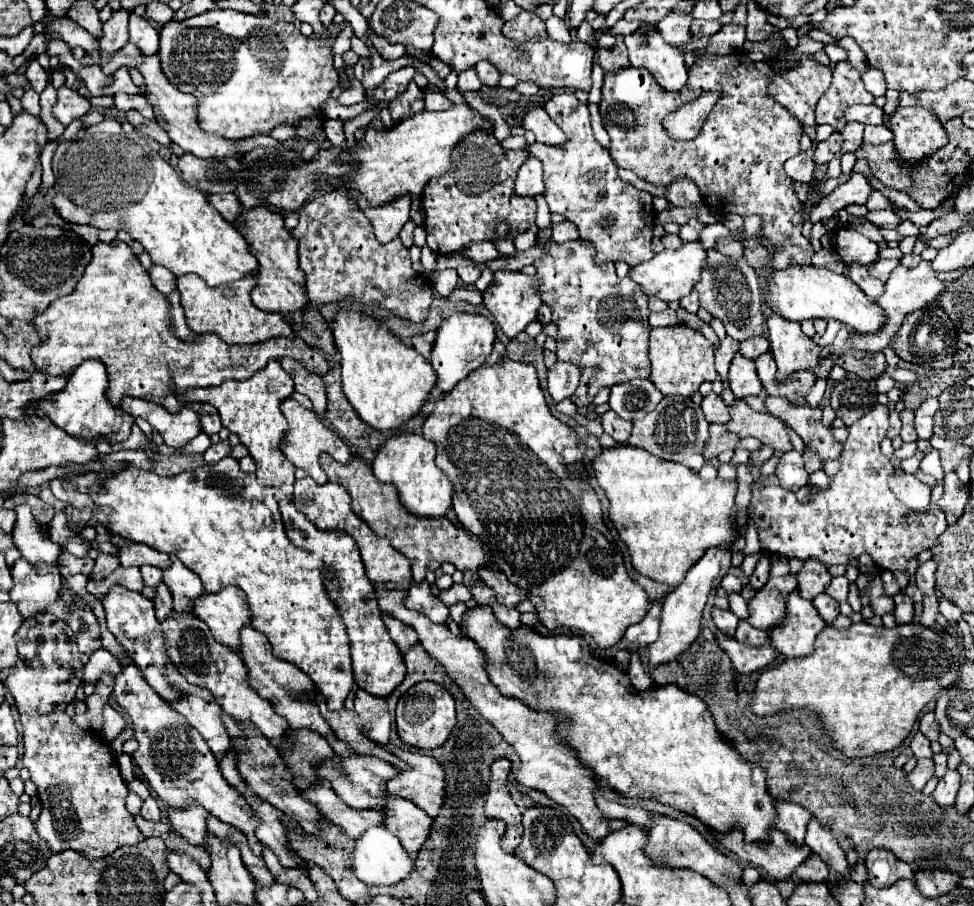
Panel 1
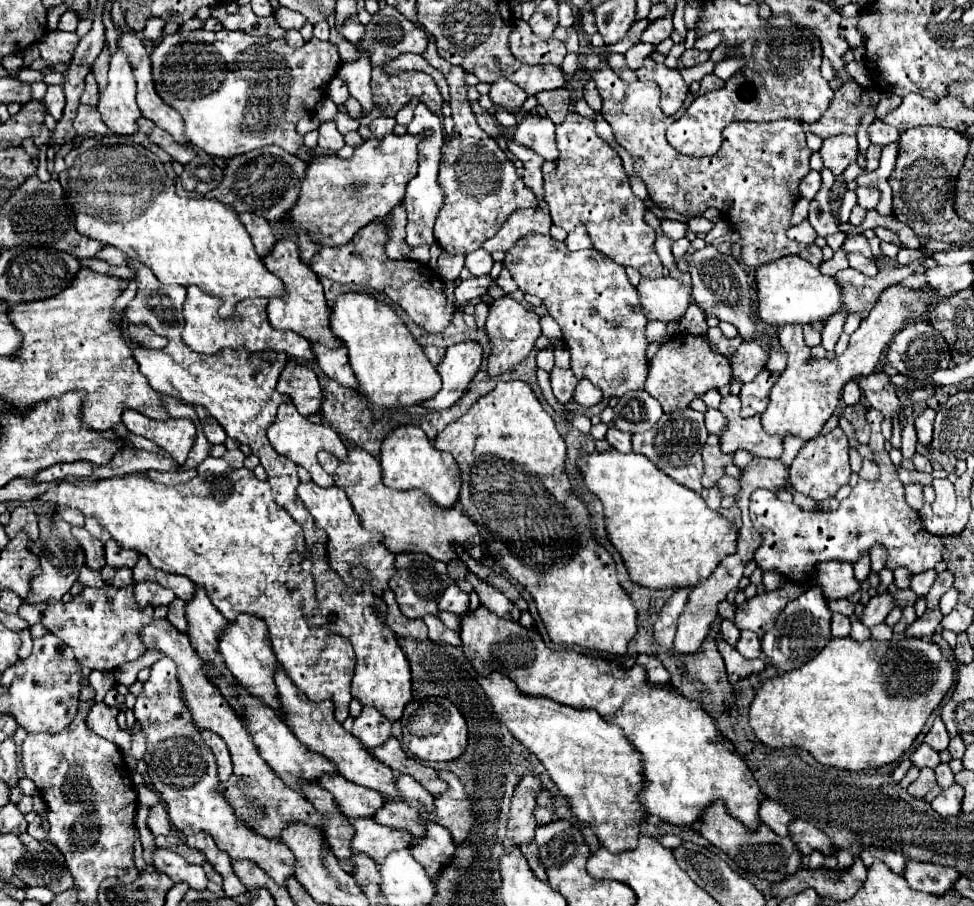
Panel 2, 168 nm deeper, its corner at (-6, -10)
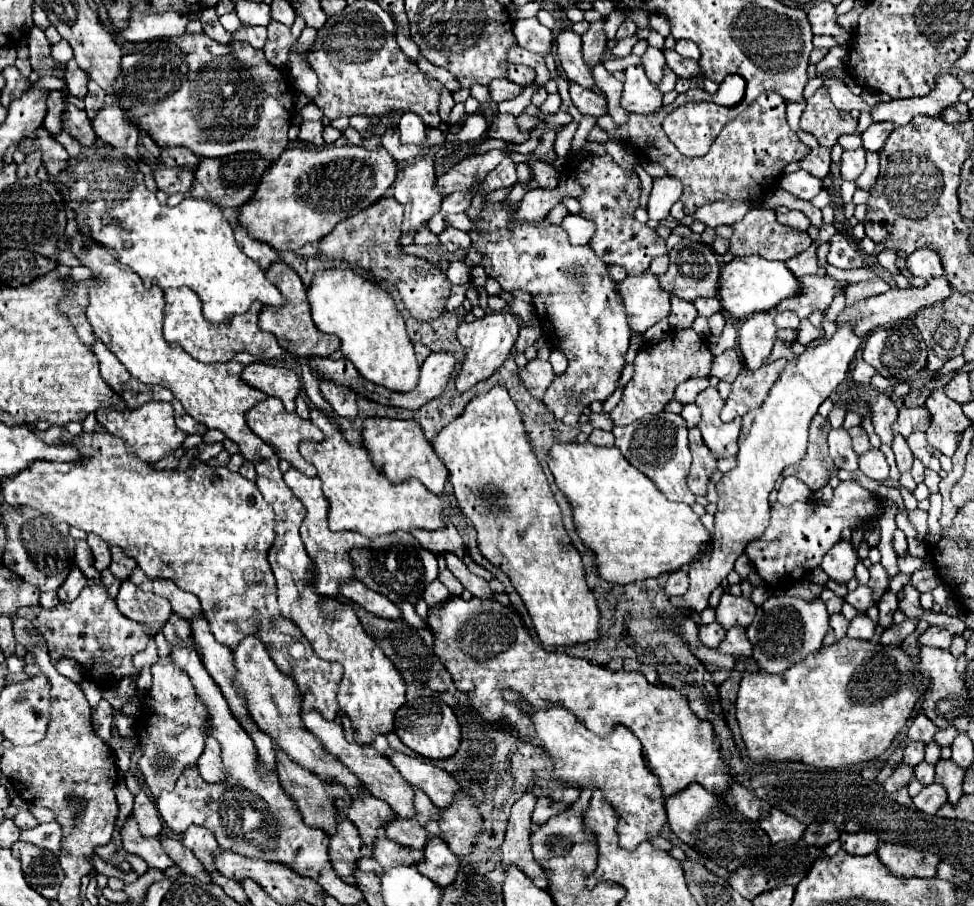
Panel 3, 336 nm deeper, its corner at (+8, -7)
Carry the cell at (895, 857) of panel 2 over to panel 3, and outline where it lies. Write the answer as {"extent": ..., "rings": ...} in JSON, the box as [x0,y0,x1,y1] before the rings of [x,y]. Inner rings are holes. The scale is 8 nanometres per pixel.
{"extent":[839,833,877,855],"rings":[[[841,833],[839,841],[851,855],[869,855],[877,851],[877,837],[873,833]]]}

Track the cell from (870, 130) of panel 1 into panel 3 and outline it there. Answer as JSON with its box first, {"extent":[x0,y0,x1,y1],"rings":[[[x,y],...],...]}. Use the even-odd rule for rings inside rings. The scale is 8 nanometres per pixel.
{"extent":[841,149,865,181],"rings":[[[855,149],[855,151],[843,151],[841,155],[841,177],[845,181],[855,181],[861,171],[865,169],[865,149]]]}

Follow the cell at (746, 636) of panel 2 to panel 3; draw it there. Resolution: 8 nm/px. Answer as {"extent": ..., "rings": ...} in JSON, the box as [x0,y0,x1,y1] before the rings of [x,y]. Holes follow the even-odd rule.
{"extent":[717,627,753,657],"rings":[[[731,627],[727,631],[727,637],[725,641],[717,647],[721,653],[727,653],[727,655],[733,655],[733,657],[739,657],[739,655],[745,655],[749,657],[753,653],[753,645],[751,641],[747,639],[747,633],[743,627]]]}

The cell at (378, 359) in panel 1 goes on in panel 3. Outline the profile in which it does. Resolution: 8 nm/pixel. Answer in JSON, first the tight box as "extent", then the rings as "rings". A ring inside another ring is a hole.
{"extent":[307,267,419,391],"rings":[[[331,267],[331,269],[319,269],[313,275],[313,281],[307,289],[307,301],[311,305],[311,315],[313,315],[317,329],[323,333],[333,333],[341,339],[343,357],[355,365],[355,369],[361,373],[361,377],[365,377],[367,381],[371,381],[375,385],[387,387],[391,391],[409,391],[409,389],[413,389],[413,385],[417,385],[419,365],[415,359],[413,343],[407,337],[405,321],[403,321],[399,309],[395,307],[395,301],[389,295],[389,291],[385,291],[381,285],[365,279],[351,267]]]}

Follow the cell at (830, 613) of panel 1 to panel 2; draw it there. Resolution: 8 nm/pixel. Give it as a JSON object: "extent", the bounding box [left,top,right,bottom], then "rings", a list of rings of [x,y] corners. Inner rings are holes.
{"extent":[831,614,851,638],"rings":[[[833,614],[833,620],[831,620],[831,632],[835,638],[843,638],[843,636],[849,636],[851,632],[851,622],[847,616],[843,614]]]}

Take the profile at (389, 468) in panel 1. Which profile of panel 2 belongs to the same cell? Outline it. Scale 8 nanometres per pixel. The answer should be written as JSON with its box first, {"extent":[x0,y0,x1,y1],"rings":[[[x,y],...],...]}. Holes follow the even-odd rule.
{"extent":[381,426,461,510],"rings":[[[399,426],[395,432],[391,432],[391,436],[387,436],[381,448],[381,470],[385,486],[395,490],[419,488],[433,500],[433,504],[445,510],[453,508],[457,502],[461,480],[455,458],[449,452],[437,450],[417,426]]]}

